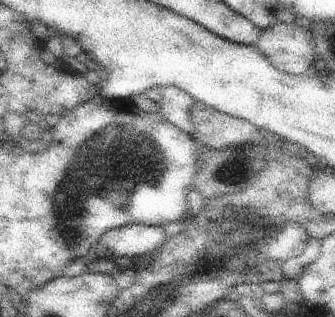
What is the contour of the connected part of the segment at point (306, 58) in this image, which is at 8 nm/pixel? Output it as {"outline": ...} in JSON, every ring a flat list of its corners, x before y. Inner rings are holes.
{"outline":[[278,22,263,29,256,46,272,65,287,74,309,75,317,60,312,32,294,22]]}

